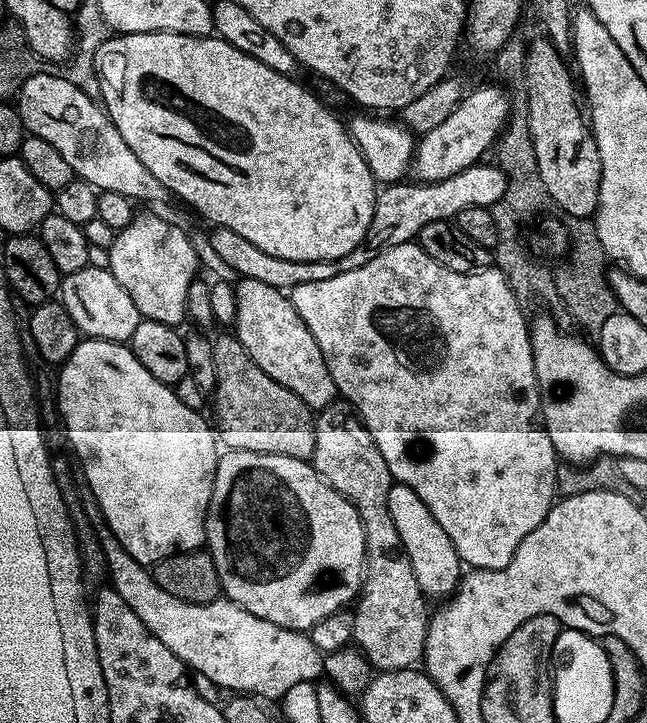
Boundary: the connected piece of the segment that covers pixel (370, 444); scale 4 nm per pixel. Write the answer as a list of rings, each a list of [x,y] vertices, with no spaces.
[[[333,402],[328,407],[319,409],[315,423],[316,437],[310,463],[339,496],[352,503],[364,531],[364,576],[360,585],[360,595],[354,601],[352,640],[371,661],[373,669],[394,672],[398,668],[419,665],[425,634],[428,632],[430,608],[424,605],[425,594],[418,586],[418,578],[414,578],[408,555],[400,546],[398,530],[394,530],[394,518],[390,518],[388,495],[394,481],[386,466],[386,458],[382,458],[378,446],[374,446],[374,438],[370,438],[370,430],[364,428],[359,415],[343,403]]]

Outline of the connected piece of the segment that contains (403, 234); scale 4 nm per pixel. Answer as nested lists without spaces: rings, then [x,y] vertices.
[[[477,162],[472,165],[471,168],[467,168],[466,170],[462,170],[458,174],[451,176],[446,180],[441,180],[437,182],[428,182],[421,186],[416,186],[420,188],[412,188],[408,184],[404,184],[405,182],[393,182],[387,186],[381,187],[376,194],[376,209],[374,210],[374,218],[370,222],[370,226],[368,227],[368,234],[366,237],[366,246],[361,246],[354,250],[350,250],[350,254],[348,256],[343,256],[342,258],[338,258],[337,260],[319,260],[318,262],[294,262],[293,260],[286,260],[284,258],[274,258],[274,254],[266,254],[266,250],[258,250],[258,246],[254,246],[254,242],[246,242],[246,238],[242,238],[242,234],[234,234],[234,230],[230,230],[229,228],[217,228],[213,227],[211,229],[212,233],[208,236],[208,248],[213,252],[214,255],[217,256],[218,259],[221,260],[222,263],[225,264],[226,267],[229,268],[232,272],[237,272],[235,275],[237,277],[253,280],[254,282],[266,282],[266,286],[274,286],[275,288],[281,290],[291,290],[297,288],[298,286],[302,286],[304,282],[322,282],[325,278],[334,278],[338,274],[342,274],[343,272],[349,272],[350,270],[354,270],[355,268],[361,268],[367,260],[371,260],[373,255],[377,252],[383,252],[385,248],[393,248],[394,246],[398,246],[399,244],[406,244],[412,241],[415,241],[417,237],[420,235],[420,231],[424,229],[430,222],[434,222],[435,220],[447,220],[449,218],[455,218],[455,216],[460,213],[462,210],[466,210],[470,206],[478,206],[479,208],[491,209],[493,207],[492,204],[496,204],[504,200],[504,195],[507,192],[507,182],[508,182],[508,174],[507,171],[503,167],[495,168],[492,164],[484,164],[485,162]]]

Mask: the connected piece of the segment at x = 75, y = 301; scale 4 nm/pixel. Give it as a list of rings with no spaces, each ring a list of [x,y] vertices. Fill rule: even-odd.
[[[89,266],[65,275],[60,282],[58,293],[62,304],[80,334],[90,340],[109,340],[115,344],[128,342],[138,329],[142,317],[134,298],[118,283],[118,278],[106,269]]]

